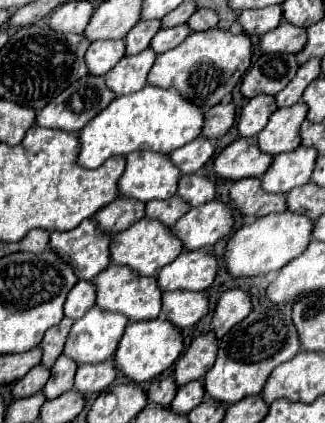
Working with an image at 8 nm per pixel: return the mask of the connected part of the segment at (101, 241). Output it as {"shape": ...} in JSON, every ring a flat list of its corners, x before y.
{"shape":[[85,220,69,232,53,232,49,244,73,266,79,280,93,280,111,262,109,242,109,232,103,232,95,220]]}

